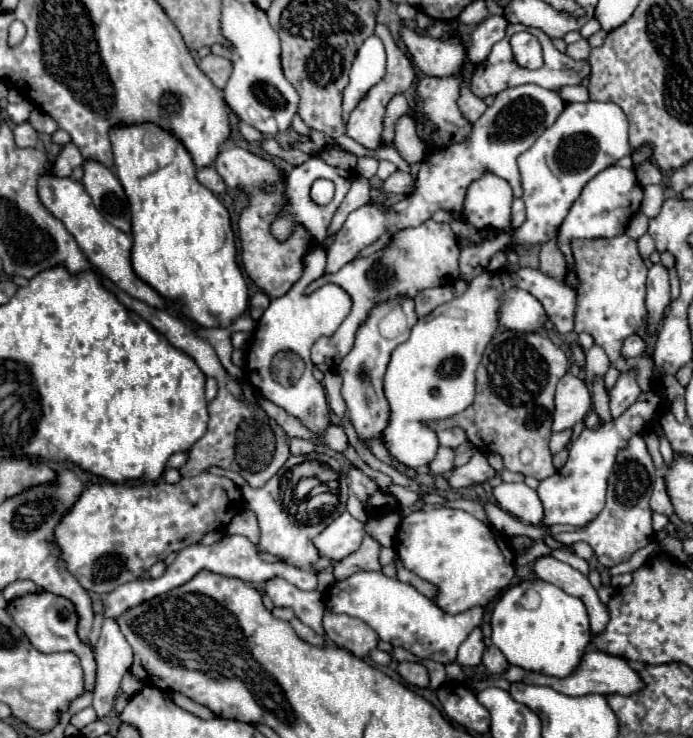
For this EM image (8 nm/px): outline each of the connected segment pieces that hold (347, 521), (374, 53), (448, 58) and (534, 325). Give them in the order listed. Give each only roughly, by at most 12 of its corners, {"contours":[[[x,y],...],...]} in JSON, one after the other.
{"contours":[[[344,511],[314,545],[320,557],[342,561],[360,547],[362,523]],[[372,35],[360,47],[344,91],[344,121],[386,73],[384,45]],[[400,27],[414,63],[426,75],[452,75],[464,63],[456,41],[420,37]],[[524,289],[502,295],[500,323],[518,333],[548,321],[542,303]]]}

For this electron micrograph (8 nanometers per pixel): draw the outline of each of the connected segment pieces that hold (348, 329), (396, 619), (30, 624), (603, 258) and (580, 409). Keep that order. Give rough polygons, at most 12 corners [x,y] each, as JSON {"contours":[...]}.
{"contours":[[[428,219],[308,287],[336,283],[352,311],[314,343],[336,371],[372,307],[458,277],[458,239]],[[382,571],[334,583],[326,605],[420,659],[456,661],[484,607],[448,615]],[[48,591],[8,603],[40,653],[80,657],[84,689],[94,689],[92,647],[76,635],[74,605]],[[628,235],[572,243],[576,333],[642,391],[660,373],[624,359],[646,321],[646,265]],[[566,373],[556,387],[552,431],[574,427],[590,411],[586,383]]]}

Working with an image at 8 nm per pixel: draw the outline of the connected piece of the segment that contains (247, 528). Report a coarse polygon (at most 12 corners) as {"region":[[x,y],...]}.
{"region":[[242,509],[226,527],[226,533],[260,541],[256,513]]}

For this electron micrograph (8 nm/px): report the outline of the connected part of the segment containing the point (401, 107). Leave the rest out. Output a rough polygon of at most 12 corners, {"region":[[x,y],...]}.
{"region":[[394,95],[384,113],[382,143],[394,141],[396,123],[408,115],[406,97]]}

